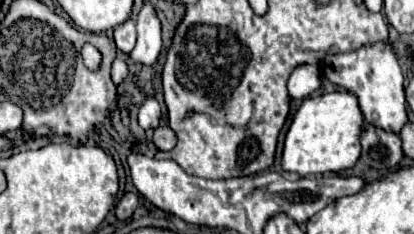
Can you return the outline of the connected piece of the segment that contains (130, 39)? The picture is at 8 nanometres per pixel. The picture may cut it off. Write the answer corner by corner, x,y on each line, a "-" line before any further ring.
127,20
123,22
121,26
115,28
113,32
113,38
115,38
115,44
117,44
117,50
129,54
135,46
135,38
137,38
137,32
135,32
135,22
133,20

